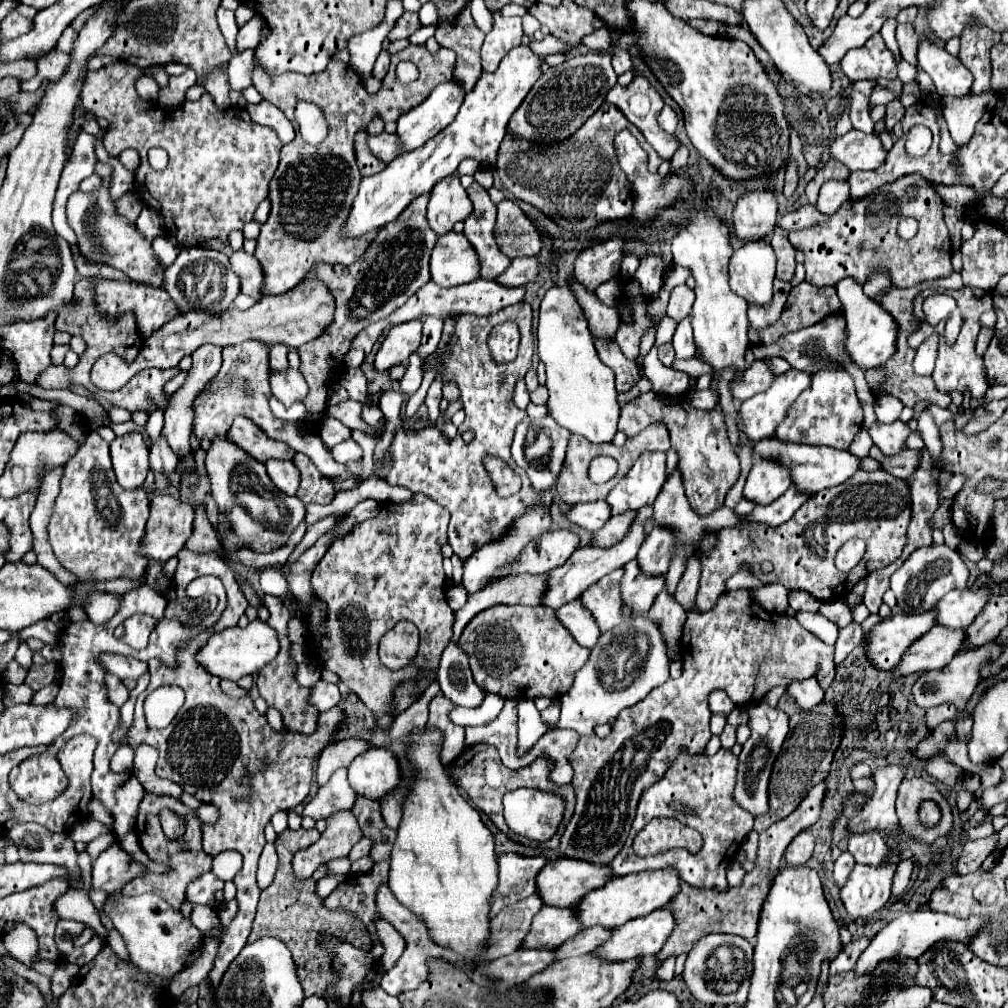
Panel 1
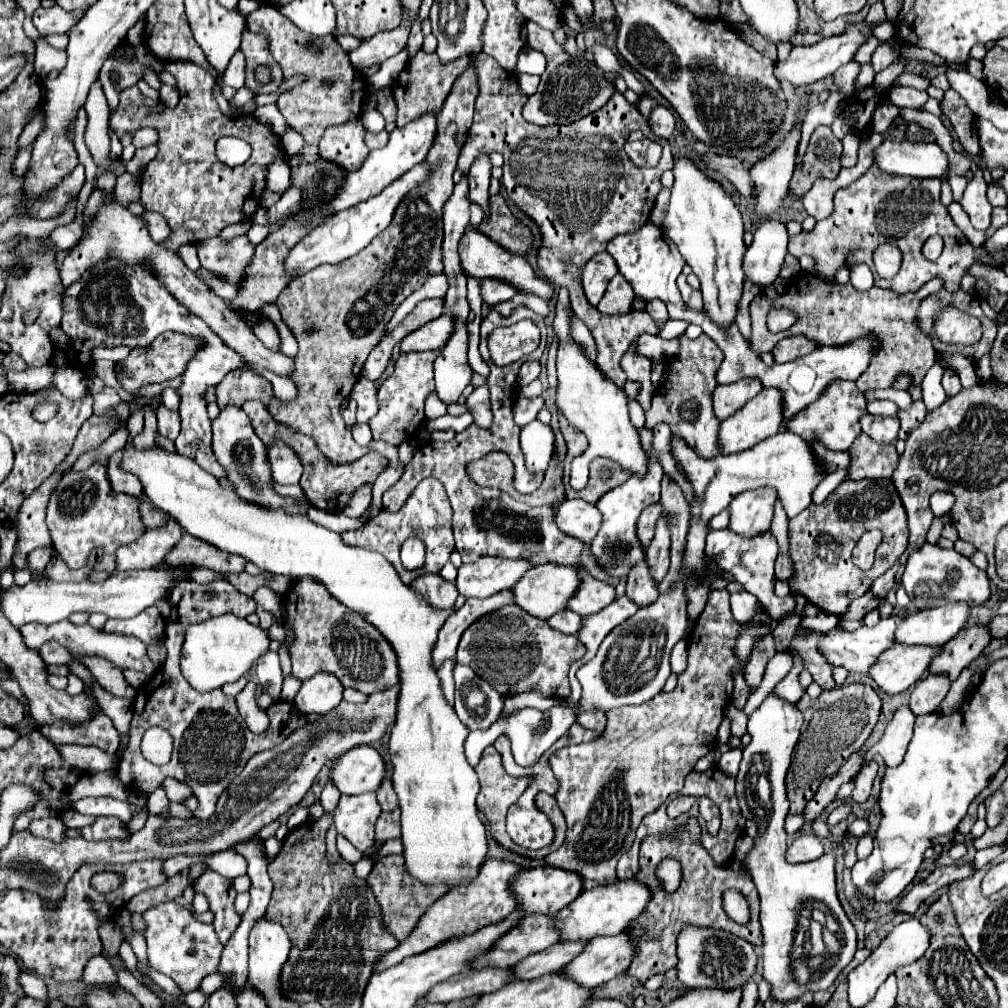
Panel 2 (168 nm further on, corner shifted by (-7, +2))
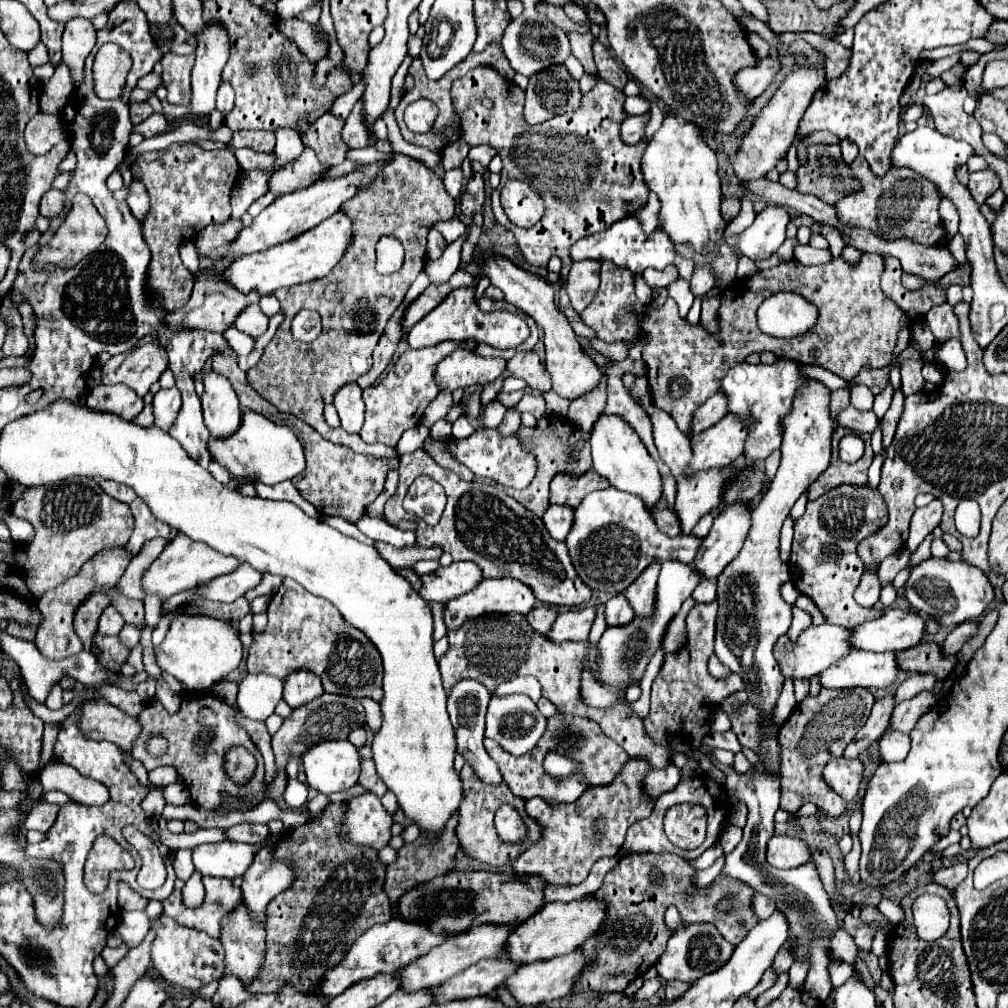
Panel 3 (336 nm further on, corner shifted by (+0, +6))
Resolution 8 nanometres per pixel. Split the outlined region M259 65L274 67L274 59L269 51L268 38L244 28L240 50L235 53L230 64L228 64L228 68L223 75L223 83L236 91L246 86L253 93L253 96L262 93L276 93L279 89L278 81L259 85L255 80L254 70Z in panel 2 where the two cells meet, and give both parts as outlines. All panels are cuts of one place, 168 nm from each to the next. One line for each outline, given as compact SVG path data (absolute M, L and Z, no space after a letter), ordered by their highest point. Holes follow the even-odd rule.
M244 28L242 33L240 50L245 58L245 86L250 89L253 96L262 93L272 94L278 91L278 81L259 85L255 80L254 70L259 65L274 67L274 59L269 51L268 38L259 33L252 33Z
M238 50L228 64L228 68L223 75L223 83L236 91L245 87L245 58L241 51Z

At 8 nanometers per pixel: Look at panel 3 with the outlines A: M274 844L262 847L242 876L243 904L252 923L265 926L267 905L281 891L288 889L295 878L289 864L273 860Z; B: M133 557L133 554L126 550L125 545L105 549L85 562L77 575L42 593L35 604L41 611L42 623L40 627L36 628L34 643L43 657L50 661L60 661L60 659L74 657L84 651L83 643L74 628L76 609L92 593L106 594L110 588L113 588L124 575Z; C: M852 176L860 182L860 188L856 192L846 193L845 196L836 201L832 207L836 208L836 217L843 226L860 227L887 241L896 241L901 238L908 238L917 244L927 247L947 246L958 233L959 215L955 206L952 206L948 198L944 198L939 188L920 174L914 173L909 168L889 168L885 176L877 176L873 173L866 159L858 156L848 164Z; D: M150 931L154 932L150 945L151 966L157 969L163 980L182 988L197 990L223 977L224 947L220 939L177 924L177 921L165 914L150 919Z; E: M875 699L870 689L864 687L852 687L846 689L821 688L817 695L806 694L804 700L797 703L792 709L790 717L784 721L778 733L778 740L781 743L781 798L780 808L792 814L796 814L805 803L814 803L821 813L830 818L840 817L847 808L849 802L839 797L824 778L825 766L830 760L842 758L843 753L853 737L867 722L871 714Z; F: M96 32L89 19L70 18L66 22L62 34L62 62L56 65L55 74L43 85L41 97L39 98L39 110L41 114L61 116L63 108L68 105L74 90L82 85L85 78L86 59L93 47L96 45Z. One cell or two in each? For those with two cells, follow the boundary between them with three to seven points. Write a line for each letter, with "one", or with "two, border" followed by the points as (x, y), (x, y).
A: one
B: one
C: two, border (942, 196), (939, 202), (939, 215), (948, 242)
D: one
E: one
F: two, border (61, 63), (68, 69), (74, 89)

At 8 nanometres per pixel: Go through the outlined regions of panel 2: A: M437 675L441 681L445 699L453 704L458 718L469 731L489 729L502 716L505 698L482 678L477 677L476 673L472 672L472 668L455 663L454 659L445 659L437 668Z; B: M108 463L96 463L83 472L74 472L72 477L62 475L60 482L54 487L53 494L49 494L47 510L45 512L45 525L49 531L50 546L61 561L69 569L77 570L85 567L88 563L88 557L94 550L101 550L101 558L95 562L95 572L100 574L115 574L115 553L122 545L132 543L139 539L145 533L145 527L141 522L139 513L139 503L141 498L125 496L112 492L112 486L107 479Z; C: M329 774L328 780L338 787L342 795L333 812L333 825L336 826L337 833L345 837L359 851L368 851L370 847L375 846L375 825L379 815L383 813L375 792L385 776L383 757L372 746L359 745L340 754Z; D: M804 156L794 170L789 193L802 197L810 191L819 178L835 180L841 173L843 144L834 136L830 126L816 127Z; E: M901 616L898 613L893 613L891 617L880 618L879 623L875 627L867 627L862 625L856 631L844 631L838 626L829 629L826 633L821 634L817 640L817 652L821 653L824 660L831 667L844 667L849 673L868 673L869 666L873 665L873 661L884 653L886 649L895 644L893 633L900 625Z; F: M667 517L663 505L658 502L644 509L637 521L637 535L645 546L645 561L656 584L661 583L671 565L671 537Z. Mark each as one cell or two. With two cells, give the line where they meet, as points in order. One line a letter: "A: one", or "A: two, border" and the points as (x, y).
A: two, border (455, 663), (452, 671), (453, 703)
B: one
C: two, border (374, 792), (367, 791), (358, 794), (342, 795)
D: one
E: one
F: two, border (663, 512), (656, 522), (654, 535), (646, 548)

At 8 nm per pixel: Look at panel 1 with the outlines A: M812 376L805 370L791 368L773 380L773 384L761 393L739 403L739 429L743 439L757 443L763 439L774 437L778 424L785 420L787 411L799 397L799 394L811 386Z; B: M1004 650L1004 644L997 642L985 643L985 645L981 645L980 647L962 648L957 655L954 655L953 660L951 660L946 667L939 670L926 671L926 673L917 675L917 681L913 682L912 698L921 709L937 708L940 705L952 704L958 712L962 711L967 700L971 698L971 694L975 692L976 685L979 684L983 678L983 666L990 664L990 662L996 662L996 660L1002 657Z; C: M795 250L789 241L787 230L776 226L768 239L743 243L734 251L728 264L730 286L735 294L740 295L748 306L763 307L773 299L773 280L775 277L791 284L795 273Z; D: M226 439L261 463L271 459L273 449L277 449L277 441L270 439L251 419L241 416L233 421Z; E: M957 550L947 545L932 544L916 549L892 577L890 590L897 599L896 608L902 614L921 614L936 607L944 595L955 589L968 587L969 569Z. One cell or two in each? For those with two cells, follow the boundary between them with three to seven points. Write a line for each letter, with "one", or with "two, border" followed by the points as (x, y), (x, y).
A: one
B: one
C: two, border (767, 239), (775, 256), (776, 276)
D: one
E: one

